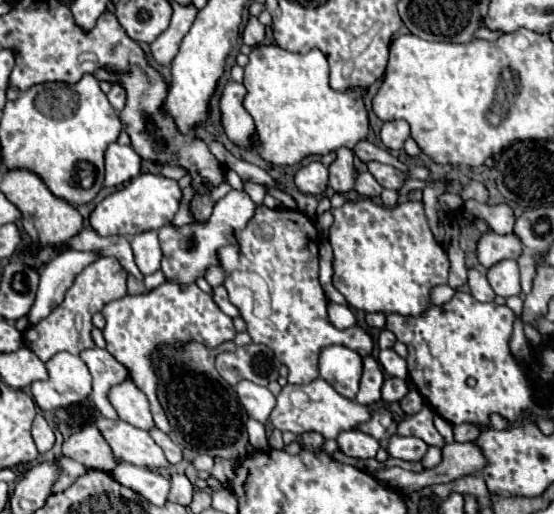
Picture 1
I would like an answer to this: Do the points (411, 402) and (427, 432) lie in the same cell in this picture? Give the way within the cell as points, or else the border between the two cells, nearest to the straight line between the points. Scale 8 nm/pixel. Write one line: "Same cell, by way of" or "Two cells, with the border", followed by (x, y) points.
Two cells, with the border (404, 416), (416, 415), (416, 413), (419, 413), (422, 410), (423, 404), (425, 402)

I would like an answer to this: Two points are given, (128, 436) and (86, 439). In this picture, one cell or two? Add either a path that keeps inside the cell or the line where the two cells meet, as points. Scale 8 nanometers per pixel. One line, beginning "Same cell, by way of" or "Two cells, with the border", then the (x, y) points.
Two cells, with the border (93, 422), (98, 426), (98, 429), (101, 429), (102, 435), (106, 438), (108, 445), (110, 445), (116, 459), (119, 461)

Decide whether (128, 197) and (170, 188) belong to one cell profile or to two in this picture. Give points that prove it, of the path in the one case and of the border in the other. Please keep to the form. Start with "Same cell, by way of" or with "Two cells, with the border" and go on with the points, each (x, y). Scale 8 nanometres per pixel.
Same cell, by way of (129, 201)

